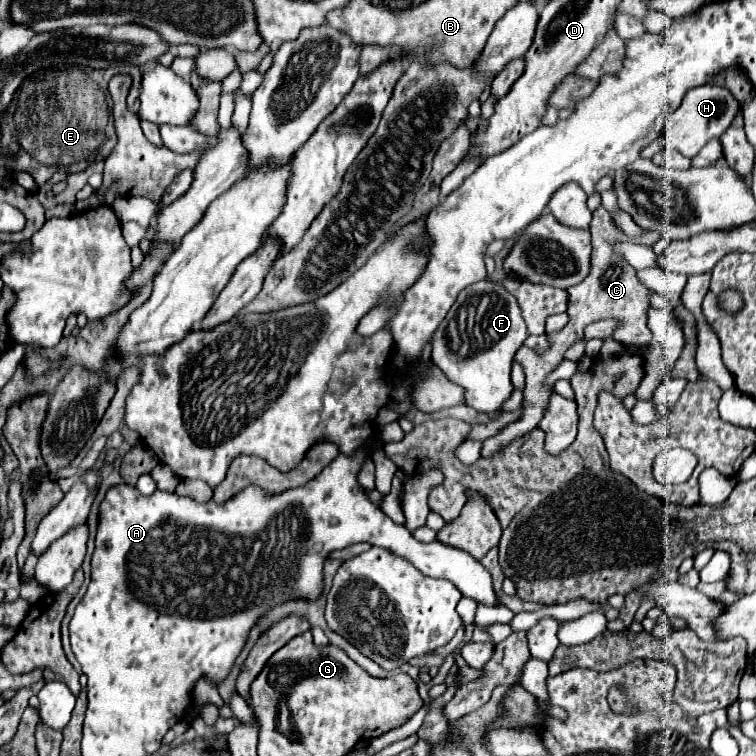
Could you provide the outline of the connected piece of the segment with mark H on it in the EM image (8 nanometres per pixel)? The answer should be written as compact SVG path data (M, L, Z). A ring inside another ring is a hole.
M700 85L696 89L690 89L682 105L668 115L666 125L664 125L664 135L666 135L666 147L678 149L684 157L694 157L710 139L720 139L720 135L730 127L734 121L736 113L740 111L740 103L734 99L734 95L720 85Z

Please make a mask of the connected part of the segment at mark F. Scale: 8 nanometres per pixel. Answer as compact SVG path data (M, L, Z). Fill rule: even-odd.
M482 279L478 283L468 285L456 299L456 303L452 305L452 309L448 311L448 315L444 317L444 321L440 323L438 331L436 331L436 339L432 343L432 361L436 367L442 369L442 373L462 385L466 389L466 405L474 407L476 411L498 411L512 395L514 387L510 381L510 369L512 369L512 359L516 349L524 343L524 339L528 337L526 331L526 323L522 317L522 309L516 301L516 297L504 287L502 281L490 281L490 279ZM462 307L466 307L466 315L474 317L474 327L470 327L466 323L466 319L460 323L460 311Z

